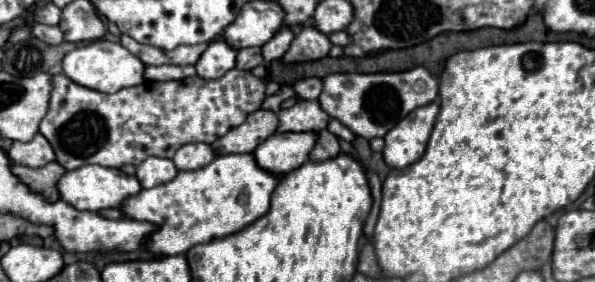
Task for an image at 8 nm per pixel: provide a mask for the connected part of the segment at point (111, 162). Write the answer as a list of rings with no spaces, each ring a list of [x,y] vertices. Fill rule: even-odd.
[[[233,68],[217,80],[205,80],[191,76],[189,80],[171,82],[143,82],[133,88],[123,88],[115,94],[103,94],[97,90],[83,88],[69,80],[65,74],[53,76],[53,96],[49,112],[41,122],[39,132],[53,144],[57,162],[67,170],[77,170],[87,164],[99,164],[107,168],[121,168],[125,164],[141,164],[149,156],[173,158],[173,154],[189,142],[213,144],[217,138],[227,134],[231,128],[245,122],[245,118],[259,110],[265,100],[265,84],[251,72]]]

